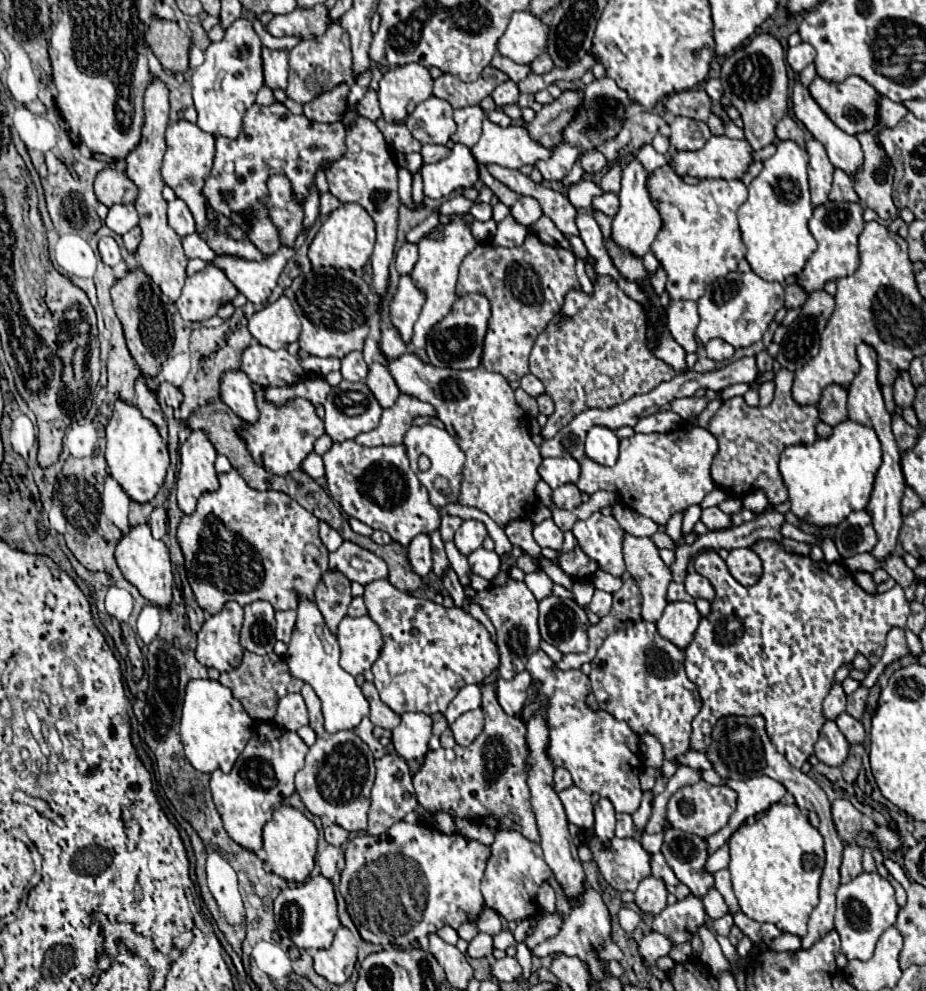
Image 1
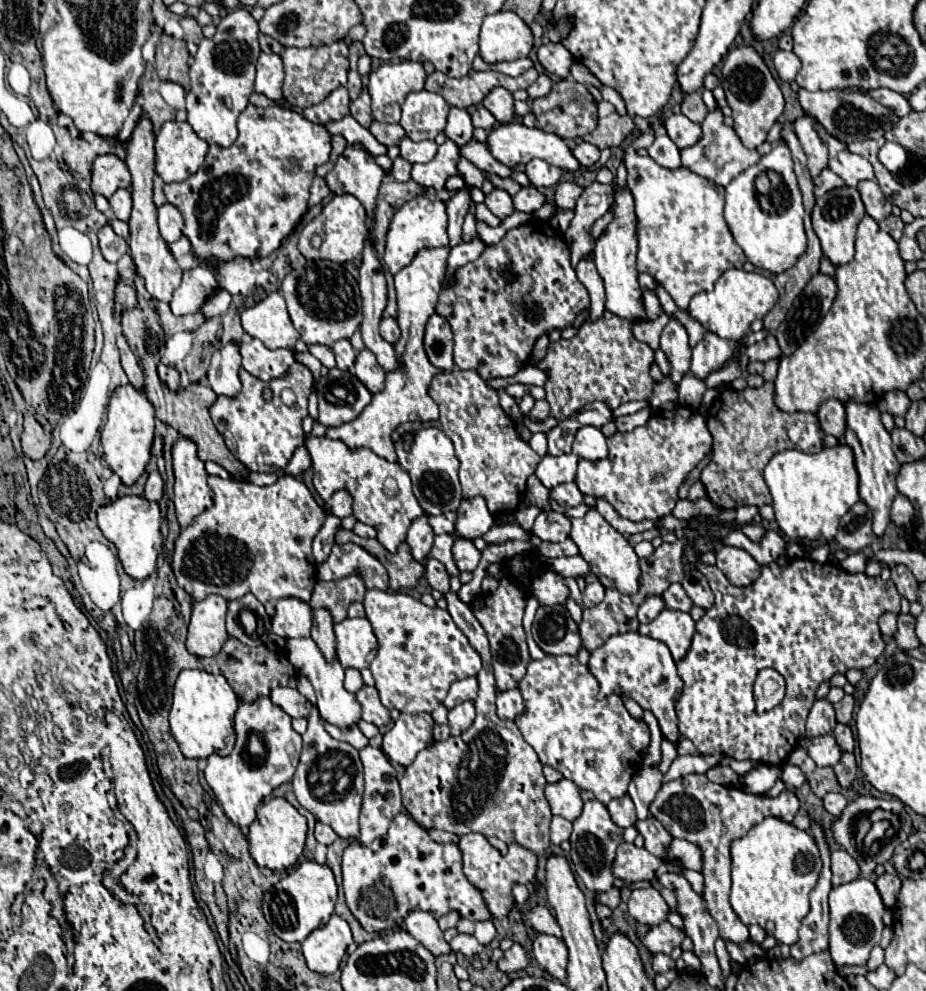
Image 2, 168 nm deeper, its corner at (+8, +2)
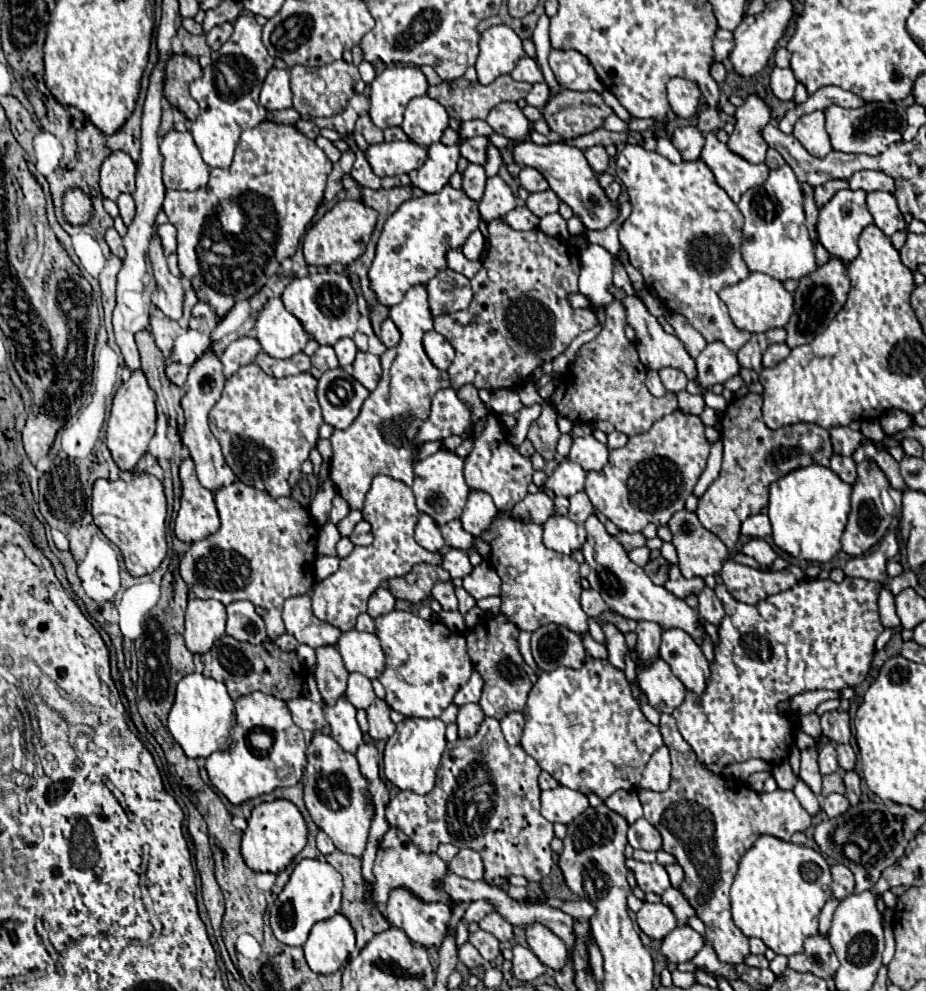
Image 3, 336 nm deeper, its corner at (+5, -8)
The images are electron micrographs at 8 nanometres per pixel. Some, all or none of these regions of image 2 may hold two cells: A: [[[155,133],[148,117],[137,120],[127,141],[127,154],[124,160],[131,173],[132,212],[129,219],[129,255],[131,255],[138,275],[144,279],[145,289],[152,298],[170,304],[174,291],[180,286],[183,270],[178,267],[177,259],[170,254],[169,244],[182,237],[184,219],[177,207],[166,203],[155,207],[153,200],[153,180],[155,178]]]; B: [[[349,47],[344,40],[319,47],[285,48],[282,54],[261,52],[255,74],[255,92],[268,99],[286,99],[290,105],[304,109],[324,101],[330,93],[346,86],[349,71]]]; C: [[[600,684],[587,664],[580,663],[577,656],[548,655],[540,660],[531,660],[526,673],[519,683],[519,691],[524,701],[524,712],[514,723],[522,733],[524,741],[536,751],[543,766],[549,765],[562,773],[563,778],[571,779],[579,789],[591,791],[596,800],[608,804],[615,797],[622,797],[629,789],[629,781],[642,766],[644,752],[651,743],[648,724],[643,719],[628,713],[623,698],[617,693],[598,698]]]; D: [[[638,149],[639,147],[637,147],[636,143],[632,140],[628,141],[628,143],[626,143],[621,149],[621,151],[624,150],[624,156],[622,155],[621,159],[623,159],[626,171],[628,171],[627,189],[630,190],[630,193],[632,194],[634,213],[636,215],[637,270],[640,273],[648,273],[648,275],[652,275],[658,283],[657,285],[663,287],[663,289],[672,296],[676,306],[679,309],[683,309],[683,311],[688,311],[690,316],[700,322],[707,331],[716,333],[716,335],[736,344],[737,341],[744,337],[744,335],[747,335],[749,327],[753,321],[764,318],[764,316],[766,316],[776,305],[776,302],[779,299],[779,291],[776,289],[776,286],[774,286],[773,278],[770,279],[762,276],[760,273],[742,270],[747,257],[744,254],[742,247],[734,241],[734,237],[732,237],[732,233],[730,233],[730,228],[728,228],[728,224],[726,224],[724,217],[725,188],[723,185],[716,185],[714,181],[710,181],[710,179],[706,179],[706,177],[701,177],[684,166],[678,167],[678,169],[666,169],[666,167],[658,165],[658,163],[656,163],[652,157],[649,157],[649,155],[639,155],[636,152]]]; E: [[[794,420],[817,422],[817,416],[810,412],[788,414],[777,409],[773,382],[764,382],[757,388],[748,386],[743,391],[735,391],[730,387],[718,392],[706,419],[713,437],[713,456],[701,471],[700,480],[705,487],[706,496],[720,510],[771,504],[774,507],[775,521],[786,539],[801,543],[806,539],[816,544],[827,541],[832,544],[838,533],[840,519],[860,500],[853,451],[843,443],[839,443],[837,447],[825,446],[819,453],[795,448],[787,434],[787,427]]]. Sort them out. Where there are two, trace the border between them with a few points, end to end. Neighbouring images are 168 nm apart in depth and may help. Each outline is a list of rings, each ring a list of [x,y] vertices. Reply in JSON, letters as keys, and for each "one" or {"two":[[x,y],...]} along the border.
{"A":{"two":[[157,208],[156,223],[159,233],[168,244]]},"B":{"two":[[281,54],[280,58],[284,72],[282,81],[283,96]]},"C":"one","D":{"two":[[741,269],[726,270],[713,283],[711,289],[698,292],[689,301],[688,310]]},"E":{"two":[[794,448],[779,451],[763,469],[762,478],[771,497],[771,503]]}}

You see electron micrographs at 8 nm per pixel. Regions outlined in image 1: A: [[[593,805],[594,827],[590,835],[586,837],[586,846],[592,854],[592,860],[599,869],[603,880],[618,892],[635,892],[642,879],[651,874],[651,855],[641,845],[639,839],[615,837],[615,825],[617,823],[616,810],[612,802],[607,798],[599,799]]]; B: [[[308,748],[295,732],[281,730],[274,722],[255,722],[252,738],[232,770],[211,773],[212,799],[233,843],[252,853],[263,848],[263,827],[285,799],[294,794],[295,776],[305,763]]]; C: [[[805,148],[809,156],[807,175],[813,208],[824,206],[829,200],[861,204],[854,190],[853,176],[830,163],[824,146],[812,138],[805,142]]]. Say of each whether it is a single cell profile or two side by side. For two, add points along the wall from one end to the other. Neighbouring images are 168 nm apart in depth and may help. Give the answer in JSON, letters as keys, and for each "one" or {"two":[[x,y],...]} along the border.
{"A":{"two":[[591,833],[594,833],[605,844],[614,837]]},"B":"one","C":{"two":[[835,168],[831,188],[828,193],[829,199]]}}

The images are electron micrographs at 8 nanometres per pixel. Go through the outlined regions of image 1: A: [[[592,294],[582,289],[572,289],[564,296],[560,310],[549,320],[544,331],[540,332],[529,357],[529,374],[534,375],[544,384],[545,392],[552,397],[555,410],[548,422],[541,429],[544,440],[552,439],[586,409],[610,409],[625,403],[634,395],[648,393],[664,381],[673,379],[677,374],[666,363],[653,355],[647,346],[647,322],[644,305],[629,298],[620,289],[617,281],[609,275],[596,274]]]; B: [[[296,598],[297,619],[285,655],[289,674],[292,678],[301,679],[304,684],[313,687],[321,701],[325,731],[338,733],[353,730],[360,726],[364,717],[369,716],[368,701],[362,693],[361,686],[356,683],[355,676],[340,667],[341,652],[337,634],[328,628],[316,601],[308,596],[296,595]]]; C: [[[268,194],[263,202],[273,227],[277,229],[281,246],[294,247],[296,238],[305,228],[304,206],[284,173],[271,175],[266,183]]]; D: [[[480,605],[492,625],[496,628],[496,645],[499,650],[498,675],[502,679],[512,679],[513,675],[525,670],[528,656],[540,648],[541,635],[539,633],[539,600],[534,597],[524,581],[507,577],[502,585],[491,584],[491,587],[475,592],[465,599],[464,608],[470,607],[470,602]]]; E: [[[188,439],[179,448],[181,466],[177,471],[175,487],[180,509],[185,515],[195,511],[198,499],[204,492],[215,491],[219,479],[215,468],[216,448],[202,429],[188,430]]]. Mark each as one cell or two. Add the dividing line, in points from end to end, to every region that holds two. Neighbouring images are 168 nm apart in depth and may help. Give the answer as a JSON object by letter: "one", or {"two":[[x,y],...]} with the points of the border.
{"A":"one","B":"one","C":"one","D":"one","E":"one"}

